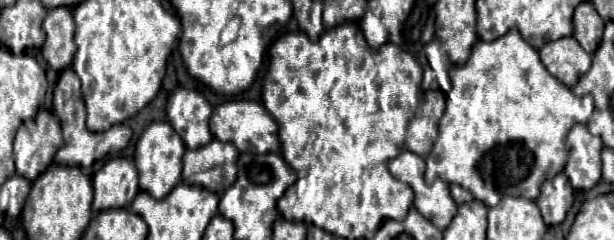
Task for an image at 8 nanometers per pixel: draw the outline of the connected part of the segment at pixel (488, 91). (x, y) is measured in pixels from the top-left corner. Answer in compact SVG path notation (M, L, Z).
M510 29L494 41L478 41L470 59L464 65L454 65L450 69L450 83L452 89L446 95L440 135L426 159L426 183L432 183L434 179L458 183L488 207L498 205L504 195L536 199L540 195L540 185L558 175L566 165L566 135L570 127L586 123L590 117L582 99L548 73L538 57L538 51L528 45L516 29Z

